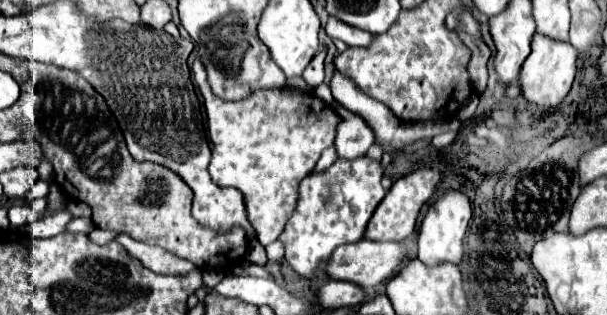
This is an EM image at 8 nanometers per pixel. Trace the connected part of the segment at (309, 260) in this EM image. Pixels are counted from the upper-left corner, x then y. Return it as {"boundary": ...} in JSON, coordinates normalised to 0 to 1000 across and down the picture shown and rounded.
{"boundary":[[[596,492],[596,498],[586,498],[586,505],[557,498],[550,511],[550,524],[544,524],[537,543],[514,549],[514,556],[507,556],[498,575],[488,670],[478,689],[478,702],[471,708],[471,721],[468,721],[465,746],[461,746],[461,765],[471,784],[471,822],[474,822],[474,835],[481,841],[481,854],[488,867],[494,867],[498,879],[507,879],[507,886],[517,879],[521,854],[530,848],[540,829],[540,816],[547,810],[547,797],[557,778],[593,765],[600,752],[606,695],[613,689],[616,663],[623,657],[623,644],[636,619],[636,606],[626,587],[626,568],[629,568],[629,524],[626,524],[626,511],[610,505],[606,492]]]}

